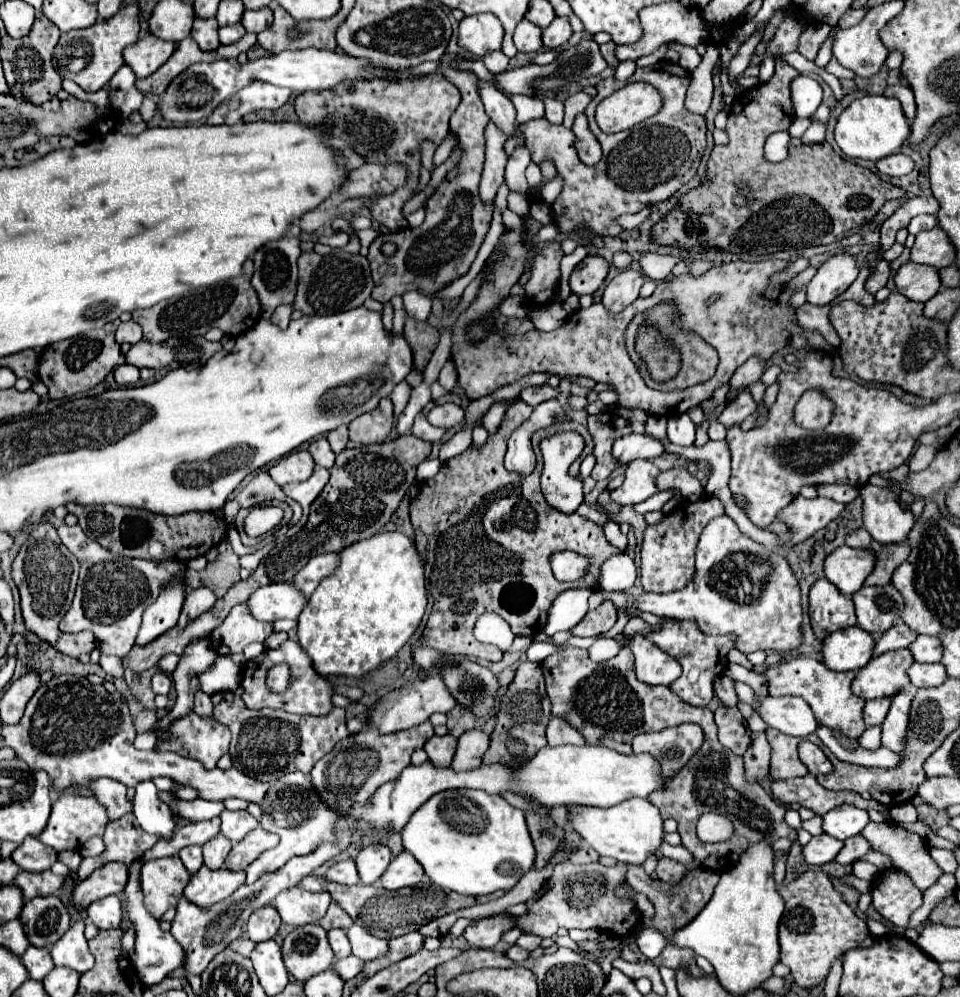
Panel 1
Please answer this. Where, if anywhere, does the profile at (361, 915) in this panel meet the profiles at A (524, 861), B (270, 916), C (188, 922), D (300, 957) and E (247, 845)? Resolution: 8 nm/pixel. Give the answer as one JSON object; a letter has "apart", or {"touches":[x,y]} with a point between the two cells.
{"A":{"touches":[485,894]},"B":"apart","C":{"touches":[303,877]},"D":"apart","E":"apart"}

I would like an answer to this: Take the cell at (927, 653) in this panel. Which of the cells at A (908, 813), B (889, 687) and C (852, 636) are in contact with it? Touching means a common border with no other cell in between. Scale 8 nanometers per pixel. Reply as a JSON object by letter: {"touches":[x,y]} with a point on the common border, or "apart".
{"A":"apart","B":{"touches":[911,654]},"C":"apart"}

